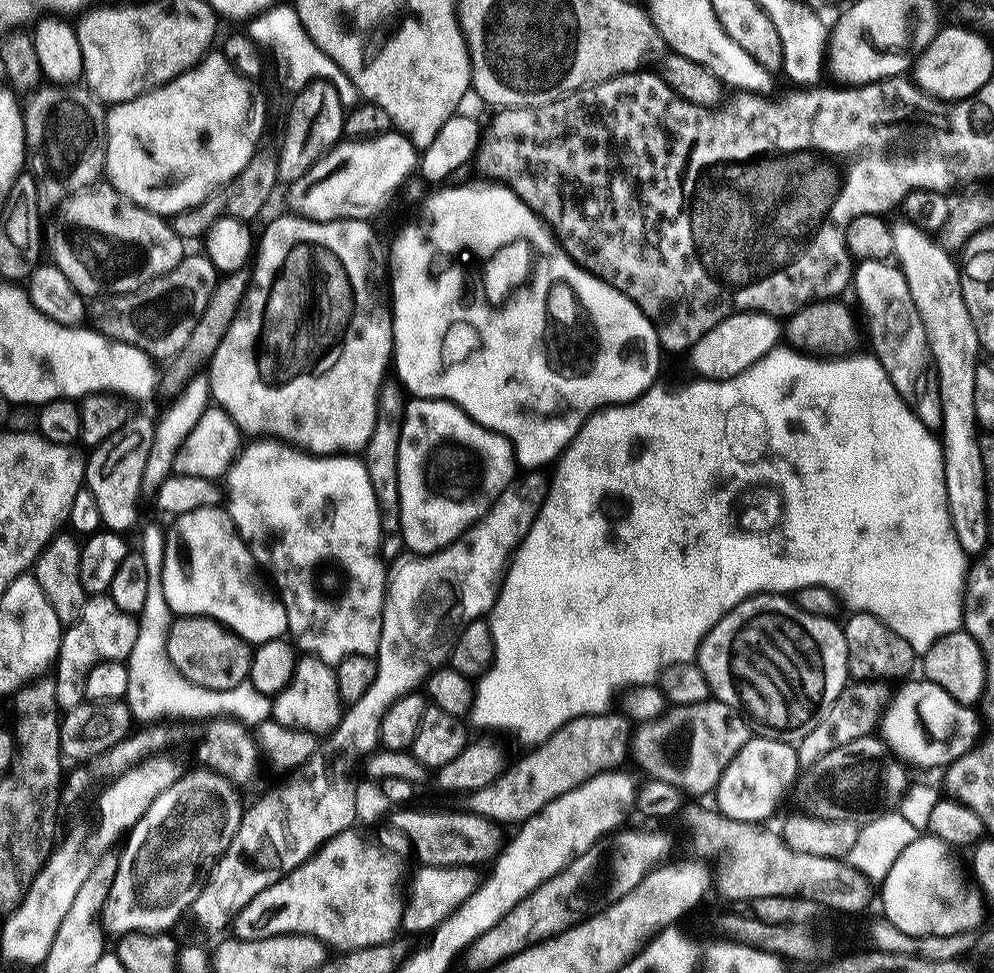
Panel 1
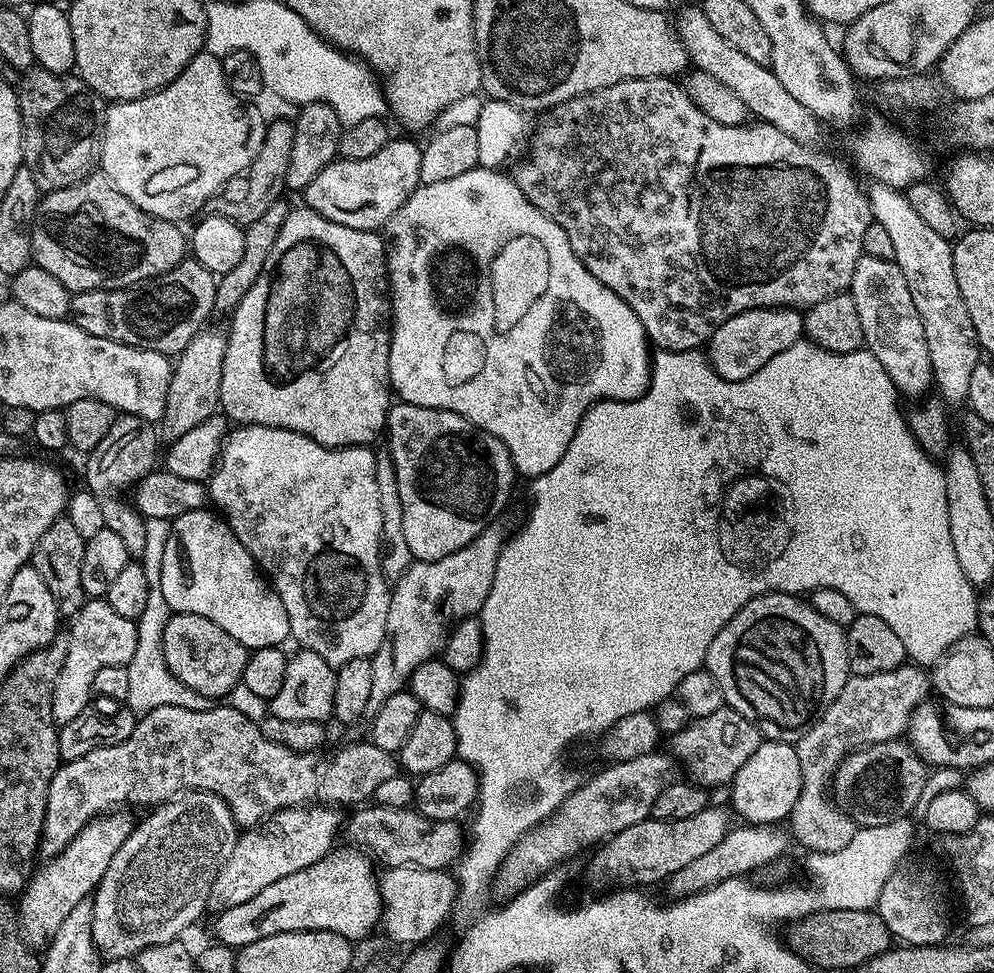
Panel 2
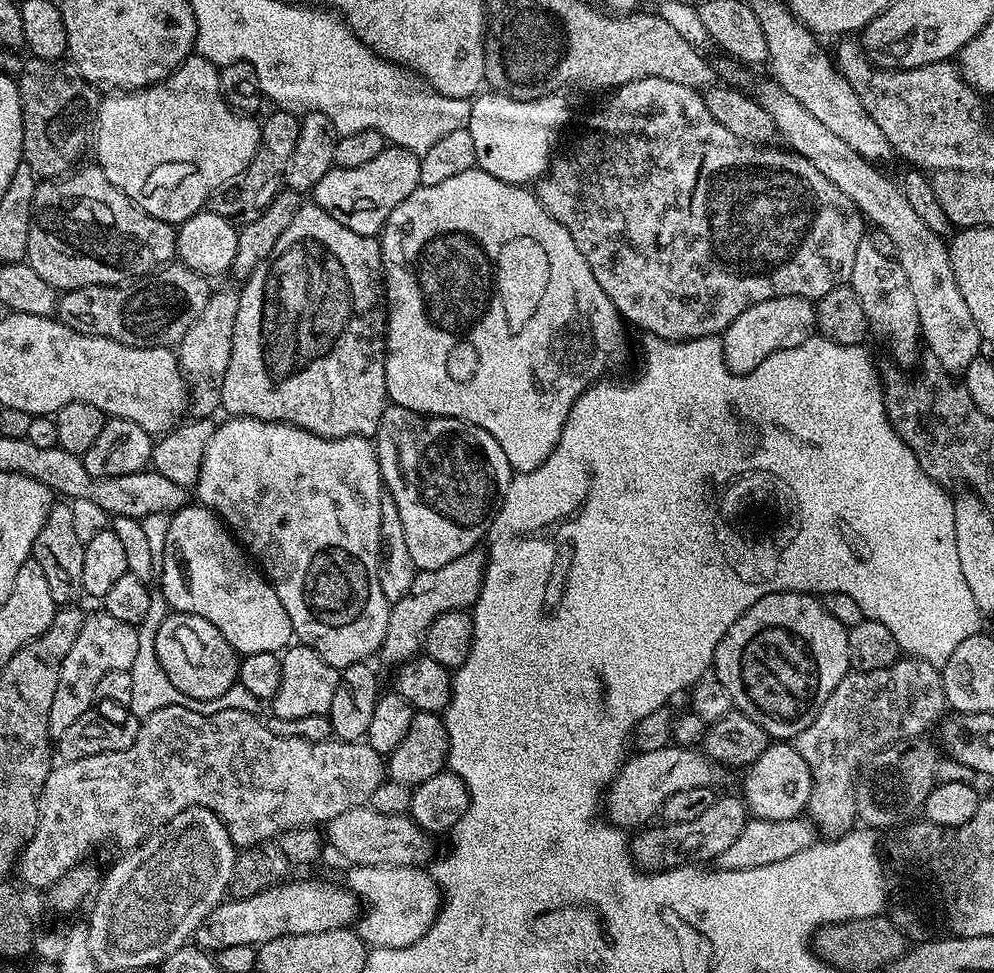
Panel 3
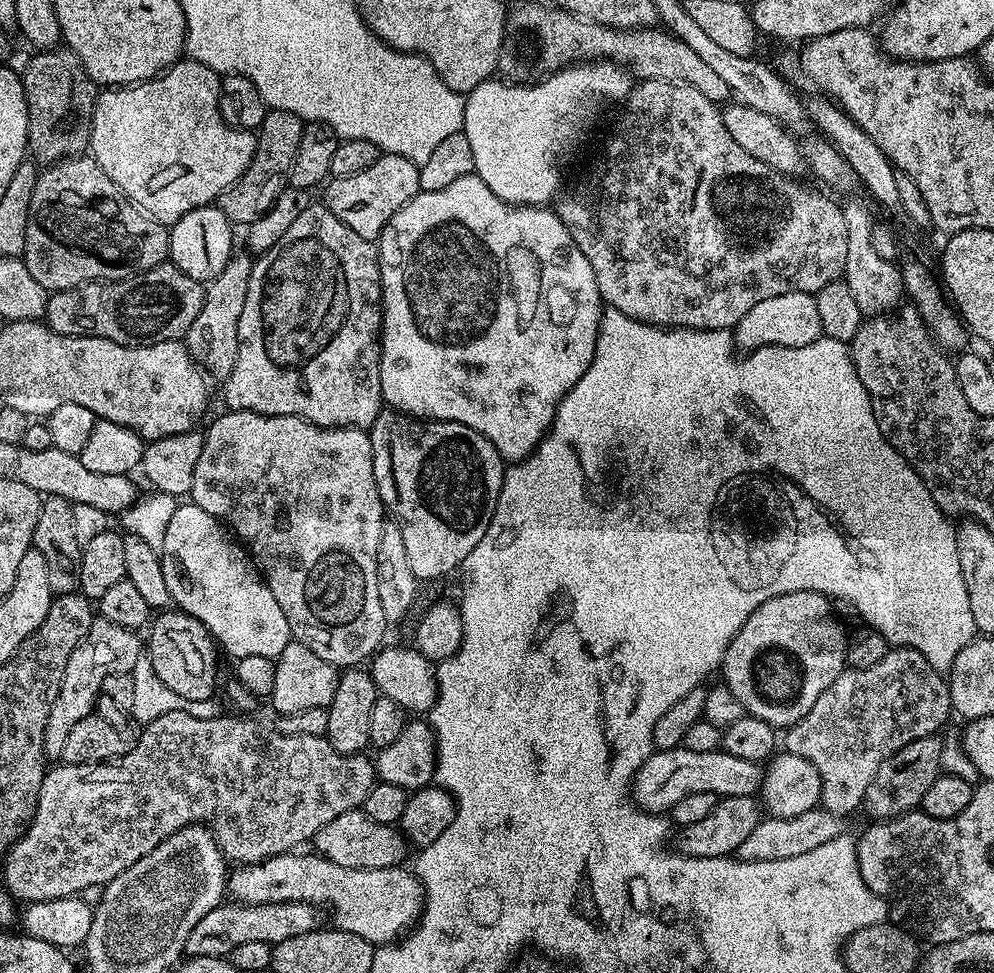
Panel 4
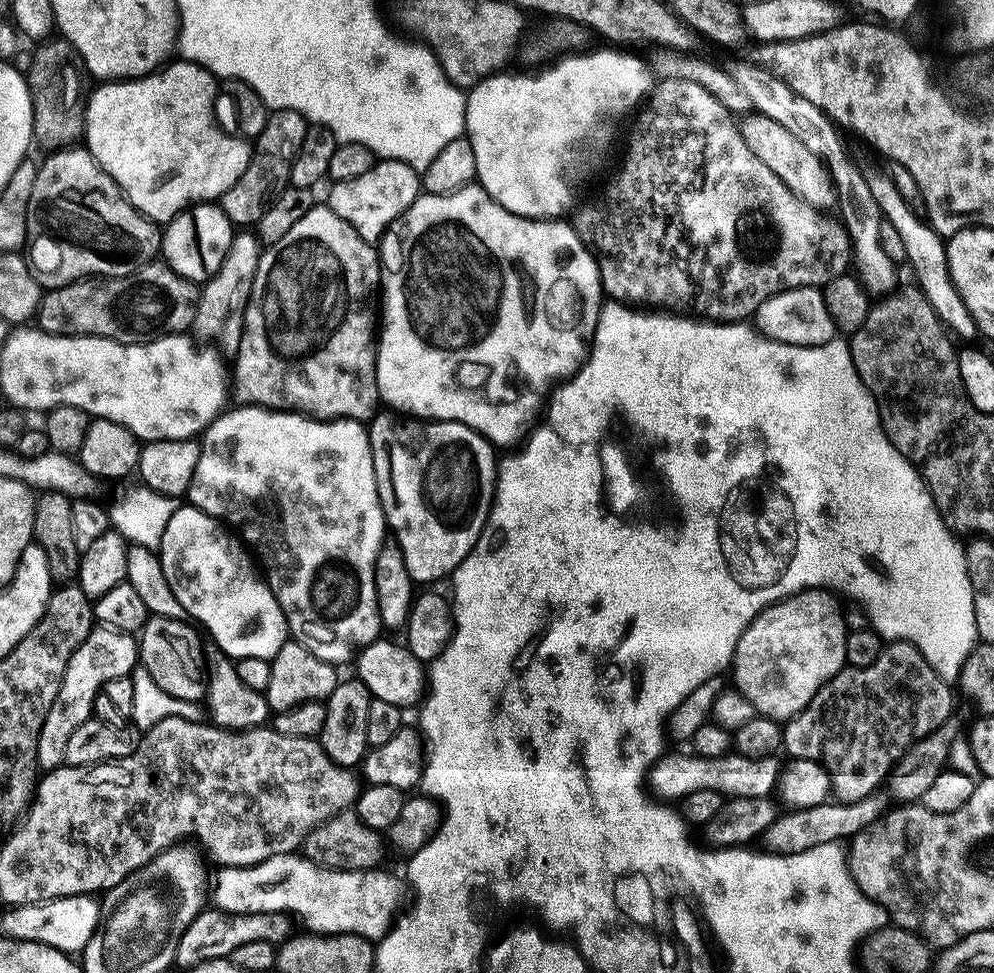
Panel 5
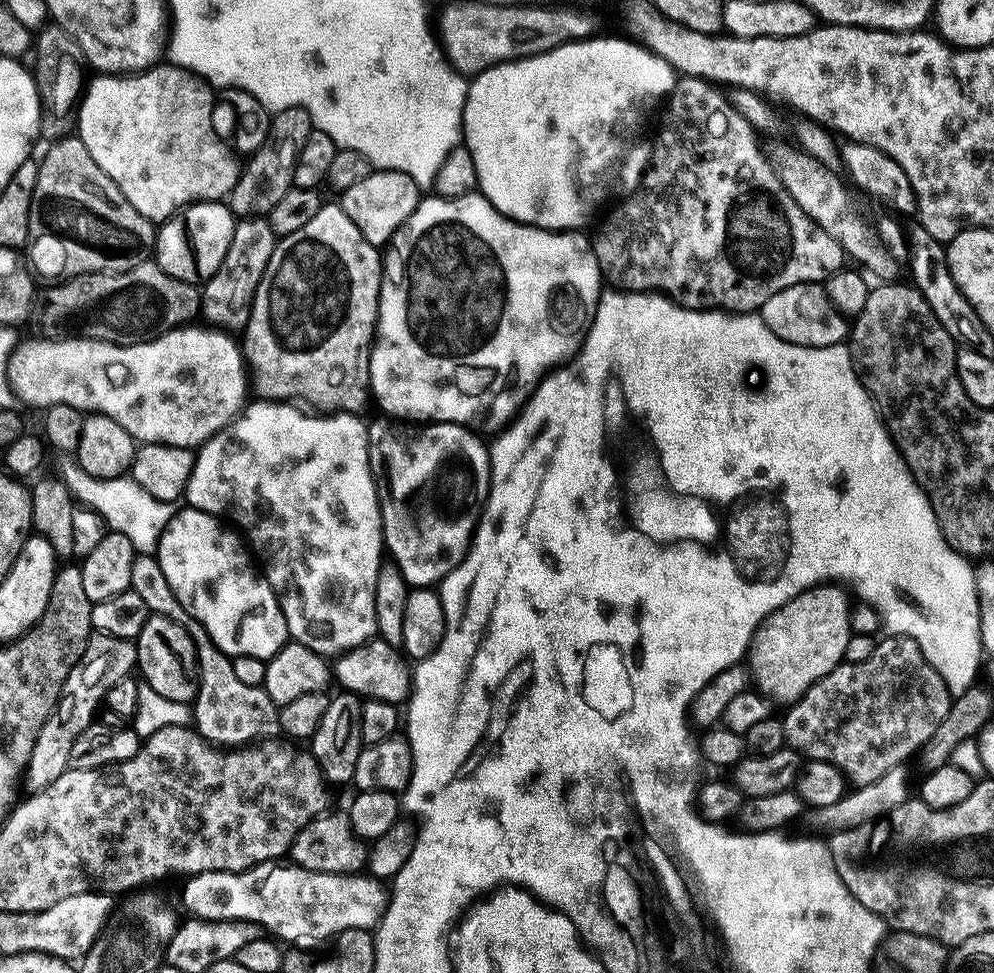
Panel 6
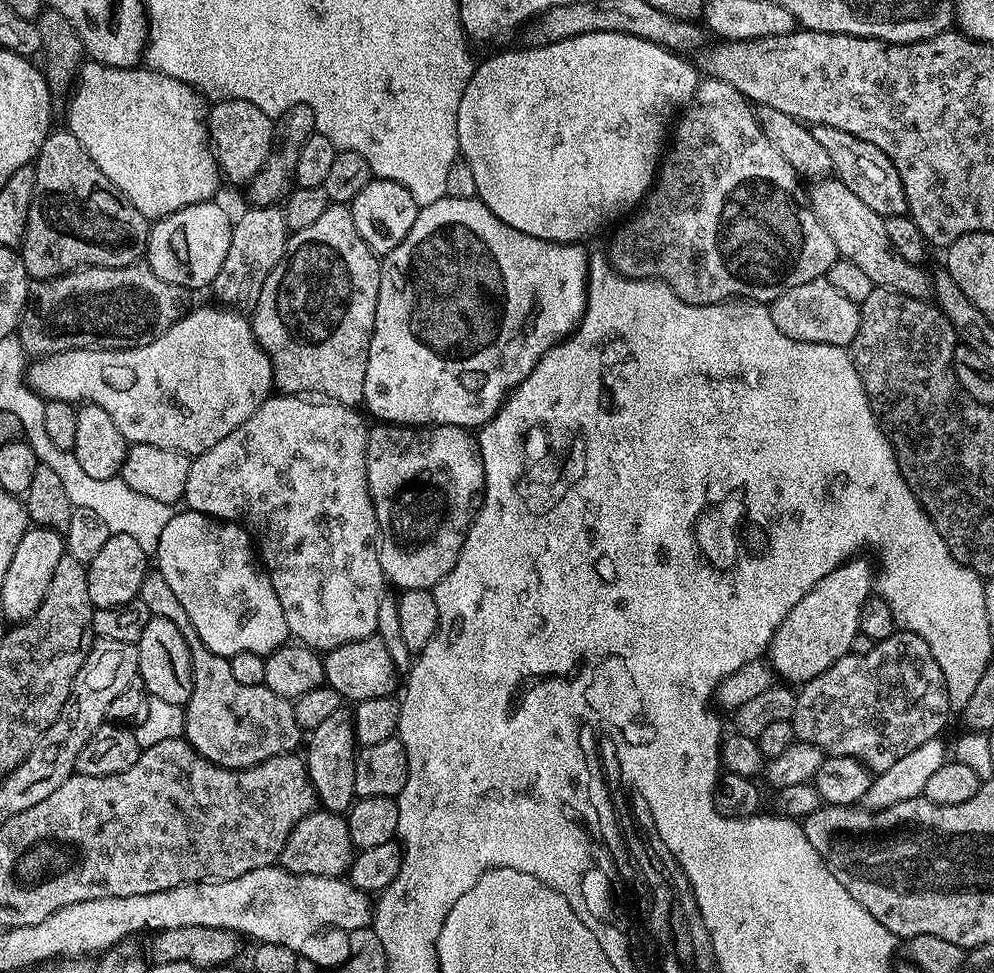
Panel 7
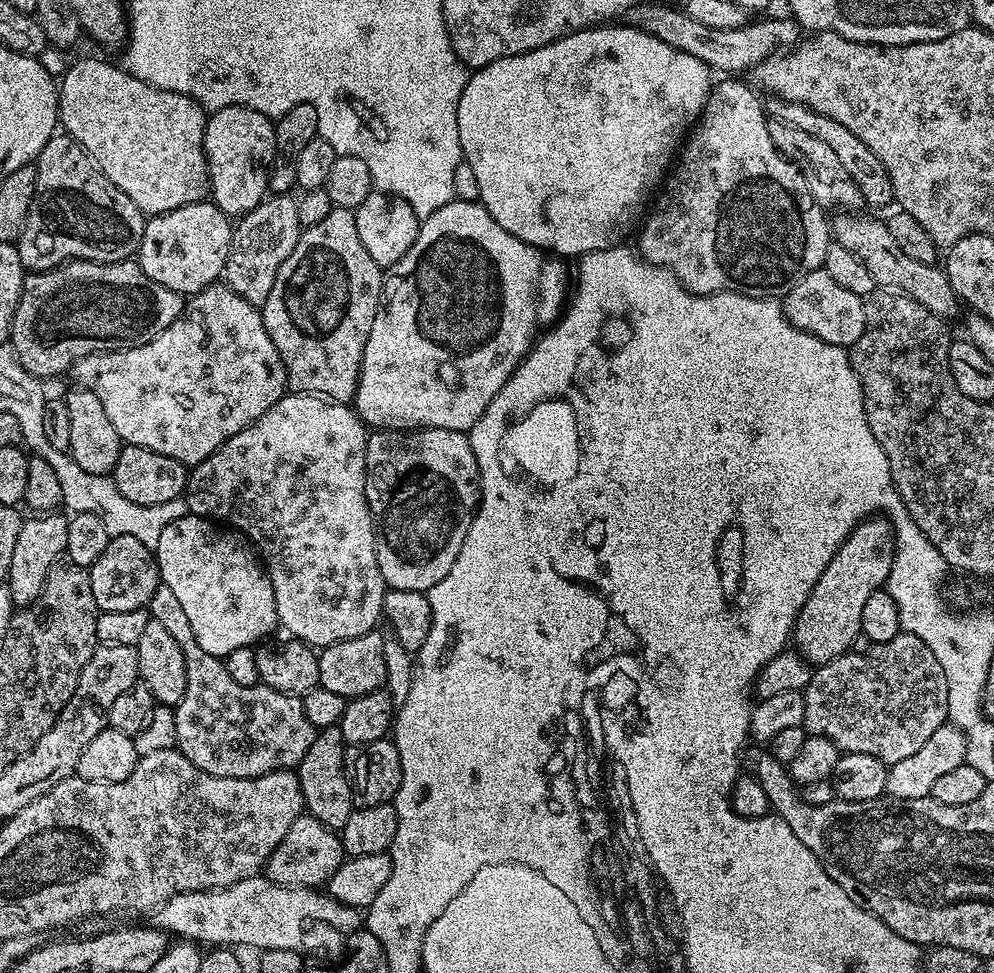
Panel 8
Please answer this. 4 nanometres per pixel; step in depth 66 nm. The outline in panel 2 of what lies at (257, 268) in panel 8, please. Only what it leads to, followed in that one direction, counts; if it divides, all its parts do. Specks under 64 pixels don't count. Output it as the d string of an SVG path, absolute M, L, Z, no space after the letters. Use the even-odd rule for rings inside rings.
M212 327L201 328L183 352L175 357L164 414L158 421L158 436L161 441L171 442L182 438L182 434L186 434L186 430L194 430L198 422L206 422L206 418L217 415L220 408L222 362L226 354L228 334L223 327Z

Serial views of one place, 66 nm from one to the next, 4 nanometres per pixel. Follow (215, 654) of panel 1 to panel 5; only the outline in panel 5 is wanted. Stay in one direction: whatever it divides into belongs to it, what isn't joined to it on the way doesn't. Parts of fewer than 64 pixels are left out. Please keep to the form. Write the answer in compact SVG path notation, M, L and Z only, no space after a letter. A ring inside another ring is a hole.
M149 615L138 633L139 663L166 694L200 702L206 696L206 665L201 633L188 620Z

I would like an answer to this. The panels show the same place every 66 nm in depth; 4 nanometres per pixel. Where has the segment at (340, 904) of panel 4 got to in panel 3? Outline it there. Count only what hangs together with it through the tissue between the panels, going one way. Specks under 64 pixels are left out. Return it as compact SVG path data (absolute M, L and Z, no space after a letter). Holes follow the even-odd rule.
M352 866L347 869L347 887L356 895L362 905L358 916L358 931L365 944L372 948L401 948L410 946L426 934L426 930L436 921L442 903L442 889L431 875L424 873L423 867L407 868L406 866Z

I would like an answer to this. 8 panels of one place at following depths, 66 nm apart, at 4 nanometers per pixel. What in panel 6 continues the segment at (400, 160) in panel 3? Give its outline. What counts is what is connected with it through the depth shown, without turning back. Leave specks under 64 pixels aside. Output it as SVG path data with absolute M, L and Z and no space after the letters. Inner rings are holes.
M372 170L369 171L366 178L362 178L362 182L347 188L339 197L338 203L344 209L346 218L350 218L350 222L354 222L354 226L358 226L358 230L362 234L362 238L366 238L366 242L384 246L392 239L392 235L404 225L406 218L410 218L410 214L421 199L421 189L417 188L416 183L406 174Z

